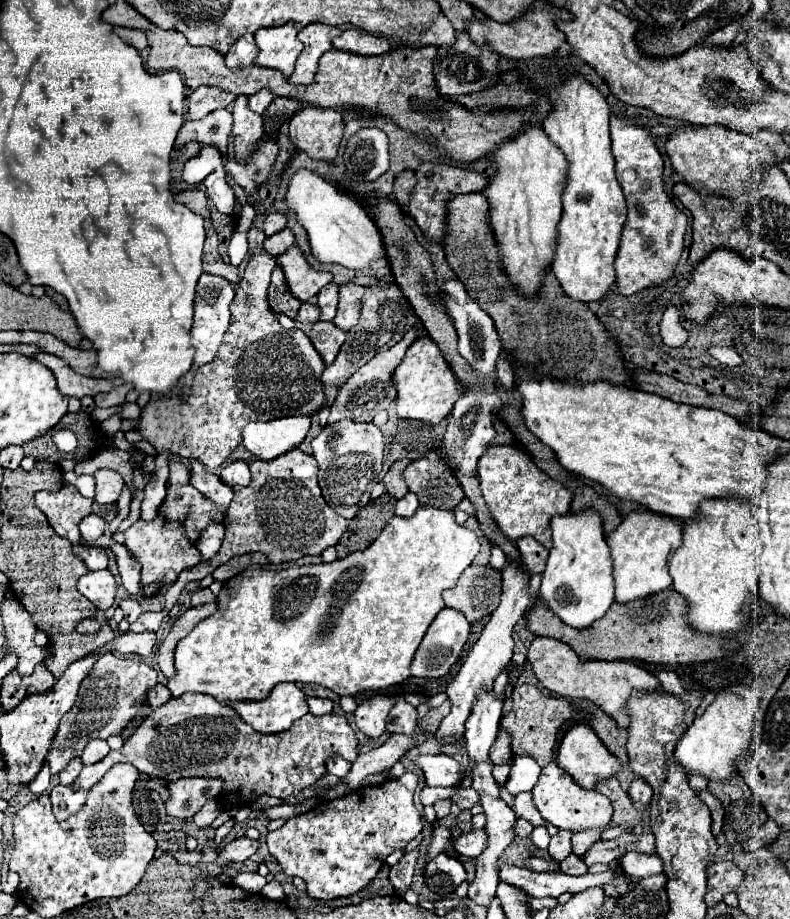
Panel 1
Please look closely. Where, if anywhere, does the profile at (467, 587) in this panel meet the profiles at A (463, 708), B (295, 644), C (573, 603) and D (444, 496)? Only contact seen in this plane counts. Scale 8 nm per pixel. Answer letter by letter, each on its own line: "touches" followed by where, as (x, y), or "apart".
A: touches (500, 594)
B: touches (454, 586)
C: apart
D: apart

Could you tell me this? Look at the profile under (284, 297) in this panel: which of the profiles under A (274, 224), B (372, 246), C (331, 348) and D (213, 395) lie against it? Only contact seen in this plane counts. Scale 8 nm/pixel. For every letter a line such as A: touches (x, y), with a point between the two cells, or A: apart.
A: apart
B: apart
C: apart
D: touches (268, 288)

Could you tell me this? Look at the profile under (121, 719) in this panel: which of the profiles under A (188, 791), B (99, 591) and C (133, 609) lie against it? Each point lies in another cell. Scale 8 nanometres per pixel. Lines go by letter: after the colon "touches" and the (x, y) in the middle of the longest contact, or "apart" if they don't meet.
A: apart
B: apart
C: apart

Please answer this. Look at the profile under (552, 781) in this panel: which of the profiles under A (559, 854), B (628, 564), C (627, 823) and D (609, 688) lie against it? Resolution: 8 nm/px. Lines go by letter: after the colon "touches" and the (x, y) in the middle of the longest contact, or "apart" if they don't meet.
A: touches (567, 830)
B: apart
C: touches (609, 800)
D: apart

